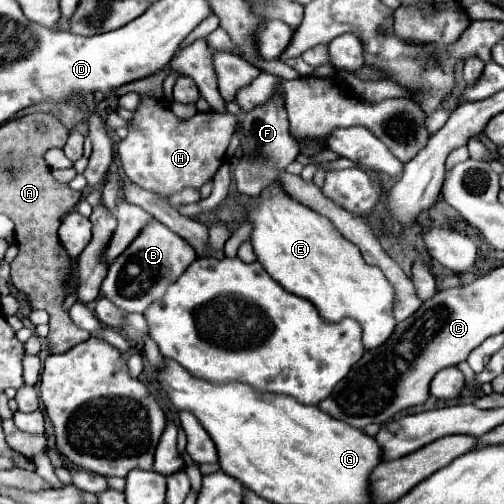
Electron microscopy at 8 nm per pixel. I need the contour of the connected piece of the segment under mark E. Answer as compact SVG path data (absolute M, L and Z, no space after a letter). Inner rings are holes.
M277 183L269 185L269 191L271 197L261 199L255 211L247 211L235 199L223 203L217 209L219 221L227 225L239 225L245 219L251 221L251 243L257 251L257 259L277 283L293 295L313 301L325 321L337 323L345 317L355 319L363 329L365 351L385 343L397 325L393 319L395 291L385 275L377 267L367 265L359 249L345 241L329 219L289 199Z

